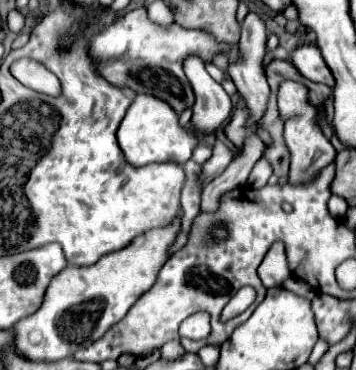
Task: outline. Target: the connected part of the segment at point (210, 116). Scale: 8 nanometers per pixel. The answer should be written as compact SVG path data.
M188 57L184 63L184 71L196 93L196 103L192 107L190 119L192 131L202 135L216 135L218 129L222 129L232 117L232 101L222 85L208 75L200 59Z

